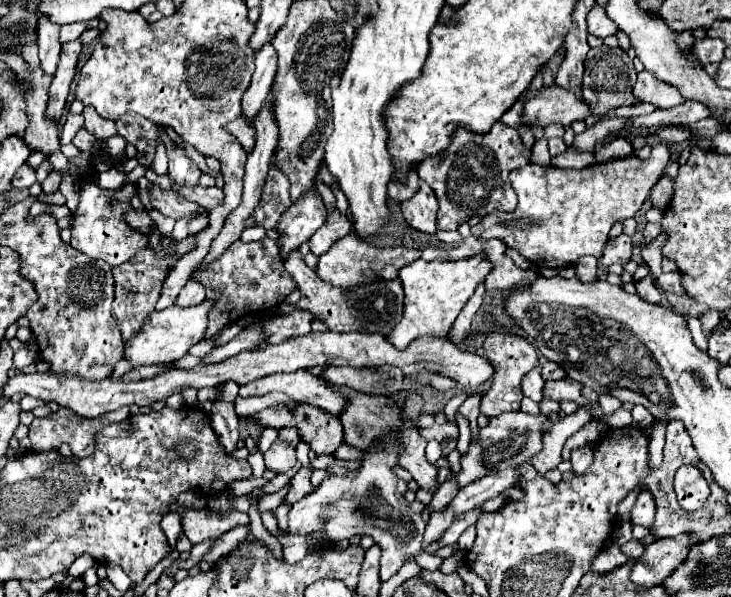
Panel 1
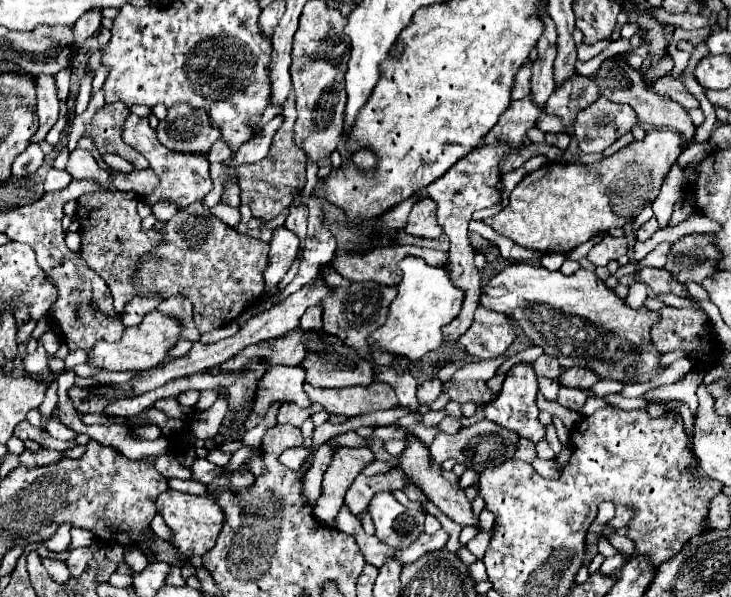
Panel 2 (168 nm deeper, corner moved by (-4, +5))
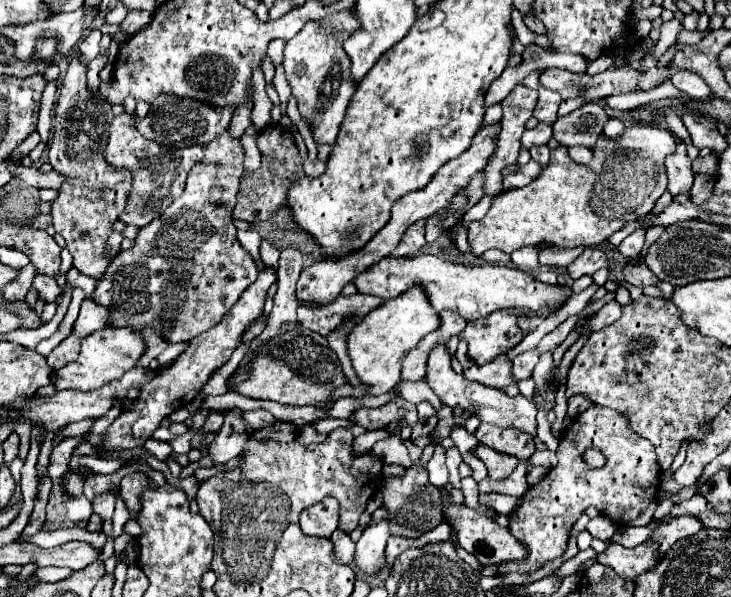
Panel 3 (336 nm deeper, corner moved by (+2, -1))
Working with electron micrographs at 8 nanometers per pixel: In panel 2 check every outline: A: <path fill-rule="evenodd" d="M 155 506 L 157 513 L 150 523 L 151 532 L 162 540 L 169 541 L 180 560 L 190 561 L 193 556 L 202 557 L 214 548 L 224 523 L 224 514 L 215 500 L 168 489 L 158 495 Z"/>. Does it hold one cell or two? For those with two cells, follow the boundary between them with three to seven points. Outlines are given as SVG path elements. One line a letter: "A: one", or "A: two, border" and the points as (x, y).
A: two, border (157, 512), (171, 531), (169, 541)

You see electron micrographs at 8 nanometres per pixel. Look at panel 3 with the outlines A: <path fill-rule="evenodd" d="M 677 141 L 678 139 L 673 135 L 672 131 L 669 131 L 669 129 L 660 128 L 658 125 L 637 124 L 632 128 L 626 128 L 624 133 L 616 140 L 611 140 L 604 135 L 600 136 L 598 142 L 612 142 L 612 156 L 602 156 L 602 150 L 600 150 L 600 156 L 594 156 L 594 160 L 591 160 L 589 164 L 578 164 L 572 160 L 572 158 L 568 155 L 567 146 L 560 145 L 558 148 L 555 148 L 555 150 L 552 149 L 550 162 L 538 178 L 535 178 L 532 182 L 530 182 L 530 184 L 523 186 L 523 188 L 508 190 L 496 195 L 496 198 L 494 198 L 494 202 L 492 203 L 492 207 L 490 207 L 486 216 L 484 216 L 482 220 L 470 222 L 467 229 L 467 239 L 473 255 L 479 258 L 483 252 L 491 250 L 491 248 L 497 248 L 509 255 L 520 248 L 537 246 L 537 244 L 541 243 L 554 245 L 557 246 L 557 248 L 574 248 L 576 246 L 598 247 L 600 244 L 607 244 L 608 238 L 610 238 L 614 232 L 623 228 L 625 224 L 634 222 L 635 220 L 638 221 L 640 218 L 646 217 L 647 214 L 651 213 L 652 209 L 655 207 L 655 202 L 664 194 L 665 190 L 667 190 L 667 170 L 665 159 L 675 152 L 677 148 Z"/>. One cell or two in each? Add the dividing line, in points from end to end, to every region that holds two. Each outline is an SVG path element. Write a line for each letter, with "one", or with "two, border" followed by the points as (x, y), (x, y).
A: one

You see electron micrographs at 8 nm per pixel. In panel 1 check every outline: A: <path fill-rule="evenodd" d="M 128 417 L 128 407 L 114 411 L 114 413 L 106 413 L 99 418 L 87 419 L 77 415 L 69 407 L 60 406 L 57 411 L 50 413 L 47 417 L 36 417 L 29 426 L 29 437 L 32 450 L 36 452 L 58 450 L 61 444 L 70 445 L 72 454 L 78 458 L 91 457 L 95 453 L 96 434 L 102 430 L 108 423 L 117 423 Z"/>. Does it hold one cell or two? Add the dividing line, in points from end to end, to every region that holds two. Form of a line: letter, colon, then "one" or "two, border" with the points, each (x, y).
A: one

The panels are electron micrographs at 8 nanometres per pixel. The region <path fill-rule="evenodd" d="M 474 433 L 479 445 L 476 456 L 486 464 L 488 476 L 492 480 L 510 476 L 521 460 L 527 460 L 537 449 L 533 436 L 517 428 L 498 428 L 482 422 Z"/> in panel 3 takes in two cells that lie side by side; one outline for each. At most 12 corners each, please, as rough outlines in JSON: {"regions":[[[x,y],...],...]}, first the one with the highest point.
{"regions":[[[482,422],[479,444],[527,460],[537,449],[533,436],[517,428]],[[478,445],[475,454],[486,464],[489,478],[508,478],[516,456]]]}

